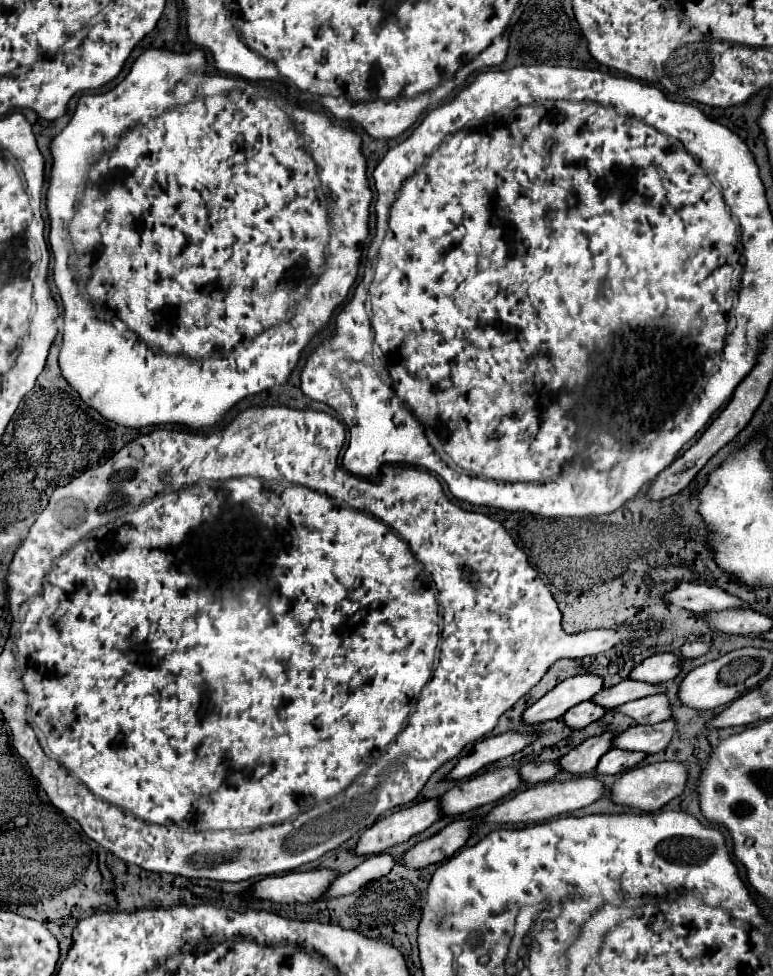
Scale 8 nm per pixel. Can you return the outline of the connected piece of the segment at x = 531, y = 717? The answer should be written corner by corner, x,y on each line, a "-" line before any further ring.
579,675
565,679
547,695
543,695
537,703
527,707
521,719
527,725
559,719
567,709
571,709
581,701
589,701
591,695
599,693
601,689
603,689
603,681
597,675

